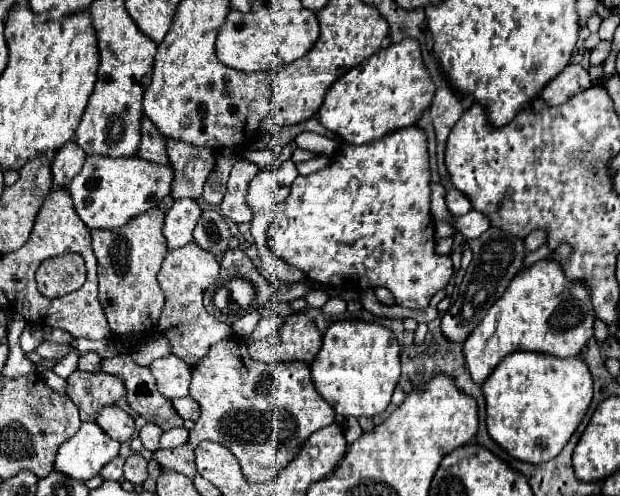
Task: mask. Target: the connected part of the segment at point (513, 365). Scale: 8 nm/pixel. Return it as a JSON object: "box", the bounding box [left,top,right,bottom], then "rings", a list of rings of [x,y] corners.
{"box":[482,352,592,464],"rings":[[[516,352],[506,356],[482,384],[490,438],[512,458],[544,464],[556,458],[592,402],[592,374],[578,358]]]}

